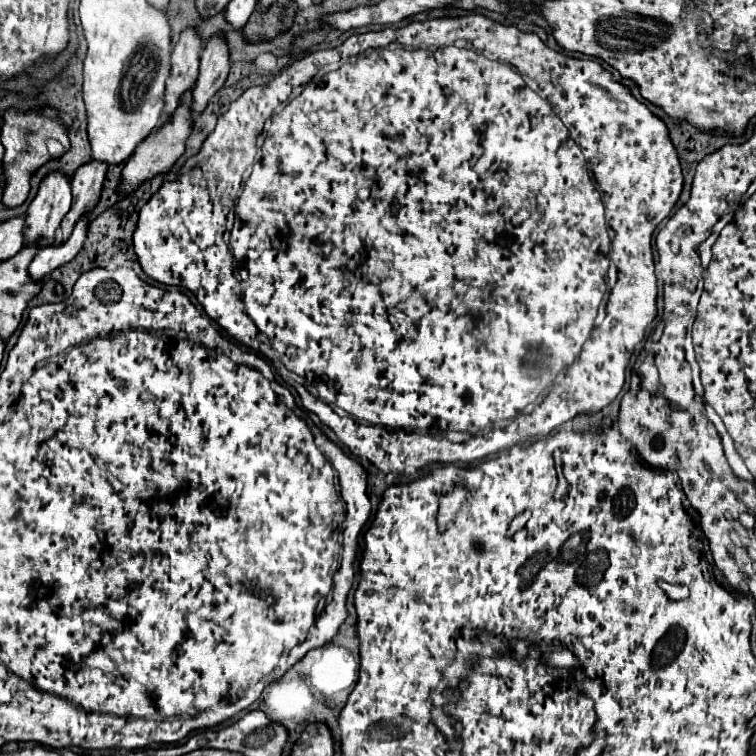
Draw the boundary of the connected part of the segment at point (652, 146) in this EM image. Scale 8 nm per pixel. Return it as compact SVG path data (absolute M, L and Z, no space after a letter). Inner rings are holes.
M470 13L470 15L464 15L464 17L456 17L456 19L452 19L452 17L440 17L440 19L428 19L428 21L424 21L424 23L408 23L408 25L406 25L406 27L402 27L402 29L388 29L388 27L386 27L386 29L382 29L382 31L376 31L376 33L372 33L372 31L370 31L370 33L364 33L364 35L352 35L352 37L350 37L350 39L346 39L346 41L344 41L344 45L342 45L342 47L338 47L338 49L332 49L332 63L336 63L336 65L328 65L328 63L330 63L330 59L328 59L328 55L330 55L330 53L328 53L328 51L318 51L318 53L314 53L314 55L308 55L308 57L304 57L304 59L300 59L300 61L298 61L298 63L292 63L292 65L290 65L290 67L288 67L288 69L284 69L284 71L282 71L282 75L276 75L276 77L274 77L274 79L272 79L272 81L270 81L270 83L268 83L268 85L264 85L264 87L250 87L250 89L246 89L246 91L244 91L244 93L242 93L242 95L240 95L240 99L236 99L236 101L234 101L234 103L232 103L232 105L230 105L230 109L228 109L228 111L226 111L226 113L224 113L224 115L220 115L220 117L218 117L218 123L216 123L216 129L214 129L214 131L212 131L212 133L210 133L210 135L208 135L208 139L206 139L206 141L204 141L204 145L202 145L202 149L200 149L200 153L198 153L198 155L194 155L194 157L190 157L190 159L188 159L188 161L186 161L186 165L184 165L184 167L182 167L182 169L180 169L180 173L178 173L178 179L170 179L170 181L164 181L164 185L162 185L162 187L160 187L160 189L158 189L158 193L154 193L154 195L152 195L152 199L150 199L150 201L148 201L148 203L146 203L146 205L144 205L144 207L142 207L142 211L140 211L140 219L138 219L138 227L136 227L136 233L134 233L134 251L136 251L136 255L138 255L138 263L140 263L140 265L142 265L142 269L144 269L144 273L146 273L146 275L148 275L148 277L152 277L152 279L156 279L156 281L158 281L158 283L162 283L162 285L170 285L170 287L184 287L184 289L188 289L188 291L192 291L192 293L194 293L194 295L196 295L196 299L198 299L198 303L200 303L200 305L202 305L202 307L204 307L204 311L206 311L206 313L208 313L208 315L210 315L210 317L212 317L212 319L214 319L214 321L218 321L218 323L220 323L220 327L224 327L224 329L226 329L226 331L228 331L228 333L230 333L230 335L232 335L232 337L234 337L234 339L236 339L236 341L240 341L240 343L244 343L244 345L248 345L248 347L252 347L252 349L260 349L260 347L262 347L262 343L260 343L260 341L258 341L258 339L256 339L256 337L258 337L258 329L260 329L260 331L262 331L262 333L264 333L264 335L266 335L266 337L268 337L268 339L270 339L270 343L272 343L272 347L274 347L274 349L276 349L276 351L278 351L278 355L280 355L280 361L284 361L284 365L286 365L286 367L288 367L288 369L290 369L290 371L294 371L294 373L296 373L296 375L300 375L300 377L302 377L302 379L304 379L304 381L298 381L298 383L292 383L292 381L288 381L288 383L290 383L290 385L292 385L292 387L294 387L294 389L296 389L296 391L298 391L298 395L300 395L300 399L302 399L302 405L304 405L304 407L306 407L306 409L308 409L308 411L312 411L312 413L315 413L315 414L316 414L316 415L317 415L317 416L318 416L318 417L319 417L319 419L320 419L320 421L321 421L321 422L322 422L322 423L323 423L323 424L324 424L324 425L326 425L326 426L328 426L328 427L330 427L330 429L332 429L332 431L334 431L334 433L336 433L336 437L337 437L337 438L338 438L338 439L340 439L340 441L342 441L342 443L344 443L344 445L346 445L346 447L348 447L348 449L350 449L350 451L352 451L352 453L354 453L354 455L356 455L356 457L364 457L364 459L368 459L368 461L370 461L370 463L372 463L372 465L376 465L376 467L378 467L378 469L382 469L382 471L384 471L384 473L398 473L398 475L402 475L402 477L412 477L412 475L414 475L414 473L416 473L416 471L418 471L418 469L422 469L422 467L426 467L426 465L432 465L432 463L456 463L456 461L462 461L462 463L472 463L472 461L478 461L478 459L484 459L484 457L488 457L488 455L492 455L492 453L498 453L498 451L502 451L502 449L504 449L504 447L508 447L508 445L514 445L514 443L520 443L520 441L526 441L526 439L530 439L530 437L534 437L534 435L548 435L548 433L550 433L550 431L552 431L552 429L554 429L554 427L558 427L558 425L562 425L562 423L566 423L566 421L570 421L570 419L574 419L574 417L576 417L576 415L578 415L578 413L596 413L596 411L600 411L600 409L602 409L602 407L606 407L606 405L608 405L608 403L610 403L610 401L612 401L612 399L614 399L614 397L616 397L616 395L618 395L618 393L620 393L620 391L622 391L622 387L624 387L624 379L626 379L626 367L628 367L628 361L630 361L630 355L632 355L632 351L634 351L634 347L636 347L636 345L638 345L638 343L640 343L640 341L642 341L642 337L644 337L644 331L646 331L646 327L648 327L648 325L650 325L650 323L652 323L652 321L654 321L654 317L656 317L656 315L658 315L658 309L656 309L656 297L658 297L658 281L656 281L656 275L654 275L654 257L652 257L652 233L654 233L654 229L656 229L656 227L658 227L658 223L660 223L660 221L662 221L662 219L666 219L666 217L668 217L668 215L670 215L670 211L672 211L672 207L674 207L674 205L676 205L676 201L678 201L678 197L680 197L680 191L682 191L682 169L680 169L680 161L678 161L678 155L676 155L676 149L674 149L674 145L672 145L672 143L670 143L670 137L668 137L668 129L666 129L666 125L664 125L664 123L662 123L662 121L660 121L660 119L658 119L658 117L656 117L656 115L652 115L652 111L650 111L650 109L648 109L648 107L646 107L646 105L644 105L644 103L642 103L642 101L638 101L638 99L636 99L636 97L632 97L632 95L630 95L630 91L628 91L628 89L626 89L626 87L624 87L624 85L620 85L620 83L616 83L616 81L612 81L612 75L610 75L610 73L608 73L608 71L606 71L606 69L602 69L602 67L600 67L600 63L596 63L596 61L592 61L592 59L574 59L574 57L566 57L566 55L562 55L562 53L558 53L558 51L554 51L554 49L550 49L550 47L548 47L548 45L546 45L546 43L542 43L542 41L540 41L540 39L538 39L538 35L534 35L534 33L524 33L524 31L520 31L520 29L518 29L518 27L516 27L516 25L502 25L502 23L496 23L496 21L492 21L492 19L486 19L486 17L482 17L482 15L474 15L474 13ZM394 41L398 41L398 43L400 43L400 45L406 45L406 47L408 47L408 49L418 49L418 47L420 47L420 45L450 45L450 41L472 41L472 43L474 43L474 49L478 49L478 53L476 53L476 51L474 51L474 49L462 49L462 47L456 47L456 45L450 45L450 47L440 47L440 49L436 49L436 51L420 51L420 49L418 49L418 51L406 51L406 49L402 49L402 47L398 47L398 49L386 49L386 45L390 45L390 43L394 43ZM370 47L382 47L382 49L374 49L374 51L372 51L372 53L368 53L368 55L364 55L364 57L360 57L360 59L356 59L356 61L354 61L354 63L340 63L340 59L338 59L338 57L346 57L346 59L348 59L348 57L352 57L352 55L358 55L358 53L360 53L360 51L366 51L366 49L370 49ZM480 53L490 53L490 57L492 57L492 59L496 59L496 61L488 61L488 59L486 59L486 57L482 57L482 55L480 55ZM296 85L304 85L304 91L302 91L302 93L300 93L300 95L298 95L298 97L294 97L294 99L292 99L292 101L290 101L290 103L288 103L288 105L286 105L286 107L284 107L284 109L282 109L282 111L280 111L280 113L276 113L276 115L272 115L272 117L270 117L270 113L274 113L274 109L276 109L276 107L278 107L278 105L280 105L280 103L284 103L284 101L286 101L286 99L288 99L288 95L290 95L290 91L292 91L292 87L296 87ZM266 117L270 117L270 127L268 127L268 135L266 135L266 139L264 139L264 145L262 145L262 159L260 159L260 161L256 161L256 163L254 163L254 155L256 155L256 139L258 139L258 135L260 135L260 133L262 133L262 127L264 127L264 123L266 123ZM252 163L254 163L254 167L252 167L252 173L250 173L250 177L248 177L248 179L246 179L246 183L244 183L244 189L242 189L242 179L244 179L244 171L246 171L246 169L248 169L248 165L252 165ZM234 205L236 205L236 209L234 209L234 227L232 227L232 231L230 231L230 243L232 243L232 253L234 253L234 257L236 257L236 261L238 261L238 265L240 265L240 267L242 267L242 269L244 269L244 271L246 271L246 277L242 277L242 291L244 291L244 304L243 304L243 302L242 302L242 299L241 299L241 296L240 296L240 294L242 294L242 291L241 291L241 288L240 288L240 287L238 287L238 286L240 286L240 282L239 282L239 281L238 281L238 279L236 279L236 277L234 277L234 271L232 271L232 255L230 255L230 251L228 251L228 245L226 245L226 241L224 241L224 233L226 233L226 215L228 215L228 213L230 213L230 209L232 209L232 207L234 207ZM606 220L607 220L607 223L608 223L608 225L610 225L610 229L614 229L614 233L616 233L616 235L614 235L614 239L612 239L612 245L610 245L610 239L608 239L608 227L606 227ZM606 271L608 271L608 272L607 272L607 277L608 277L608 280L616 280L616 281L615 281L615 282L614 282L614 285L613 285L613 286L612 286L612 288L611 288L611 289L610 289L610 294L609 294L609 297L608 297L608 303L606 303L606 319L604 319L604 321L602 321L602 323L600 323L600 325L598 325L598 327L596 327L596 329L594 329L594 319L596 319L596 311L598 311L598 305L600 305L600 301L602 301L602 295L604 295L604 293L606 293L606 291L608 291L608 287L606 287ZM562 369L566 369L566 373L564 373L564 379L560 379L560 381L556 381L556 383L554 383L554 387L552 387L552 389L550 389L550 393L548 393L548 395L546 395L546 397L544 397L544 401L542 401L542 403L540 403L540 405L538 405L538 407L534 407L534 411L532 411L532 413L522 413L522 411L524 411L524 407L526 407L526 405L528 405L528 403L536 403L536 401L538 401L538 399L540 399L540 395L542 395L542 393L546 393L546 389L548 389L548 387L550 387L550 385L552 385L552 379L554 379L554 377L556 377L556 375L558 375L558 373L560 373L560 371L562 371ZM338 413L348 413L348 415L352 415L352 417L358 417L358 419L364 419L364 421L368 421L368 423L366 423L366 422L364 422L364 421L360 421L360 422L359 422L359 421L357 421L357 420L355 420L355 419L354 419L354 418L351 418L351 417L347 417L347 416L345 416L345 417L340 417L340 416L338 416Z

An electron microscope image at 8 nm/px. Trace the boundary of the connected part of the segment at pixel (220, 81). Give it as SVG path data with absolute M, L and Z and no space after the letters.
M220 35L212 37L200 55L200 73L196 85L192 87L192 113L202 113L206 109L208 101L216 95L216 91L222 89L228 71L228 47Z

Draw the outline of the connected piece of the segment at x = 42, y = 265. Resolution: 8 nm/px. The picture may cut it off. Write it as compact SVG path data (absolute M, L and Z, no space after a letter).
M88 217L78 221L78 225L74 227L74 231L66 243L62 243L62 245L54 243L54 245L38 251L38 255L30 263L30 275L34 275L36 281L38 281L38 277L42 277L42 281L44 281L46 275L50 275L54 269L66 265L68 261L72 261L78 255L78 251L82 249L82 243L86 239L86 231L88 231L86 221L88 221Z

